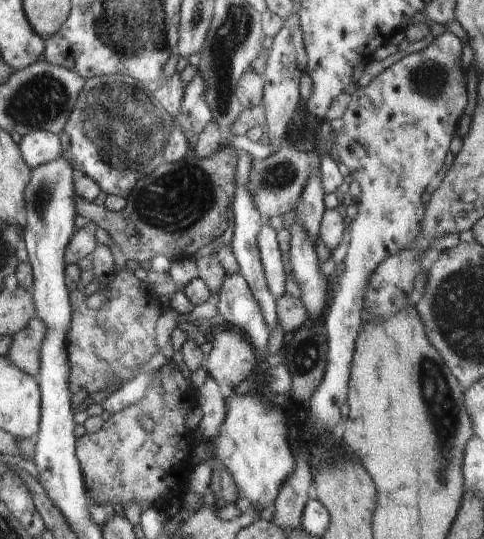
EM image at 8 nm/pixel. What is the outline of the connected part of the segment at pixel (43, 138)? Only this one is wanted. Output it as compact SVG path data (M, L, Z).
M44 130L22 136L19 148L31 170L58 159L62 152L59 135Z

